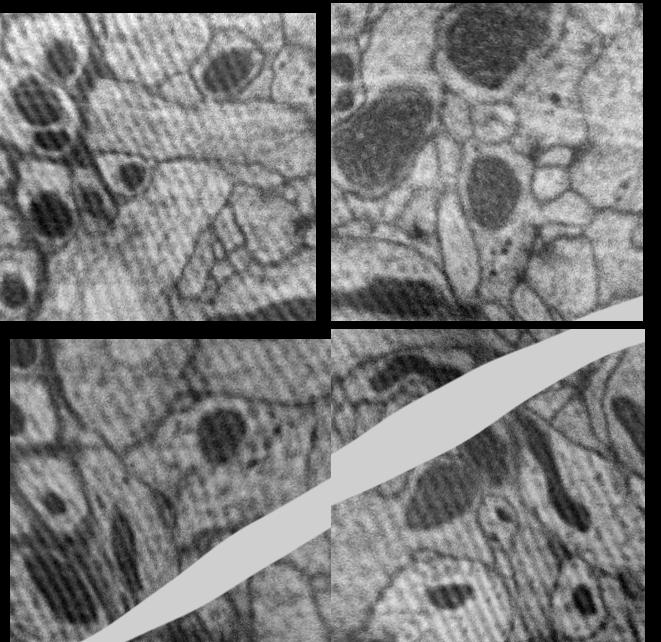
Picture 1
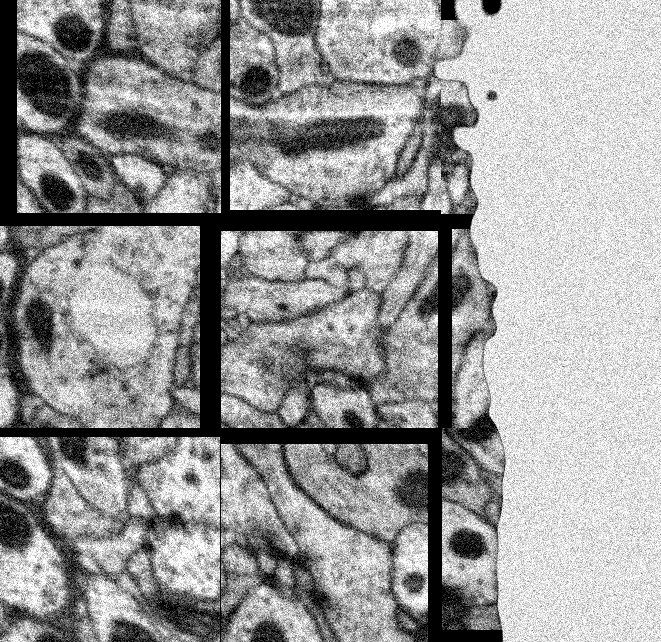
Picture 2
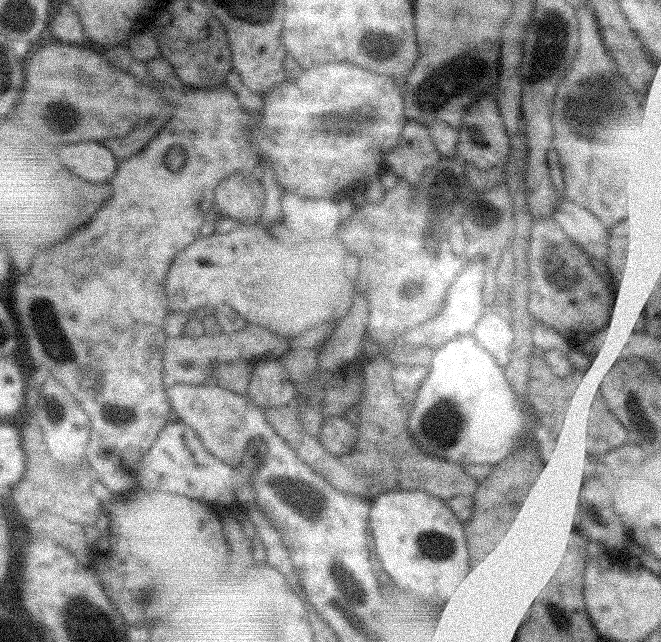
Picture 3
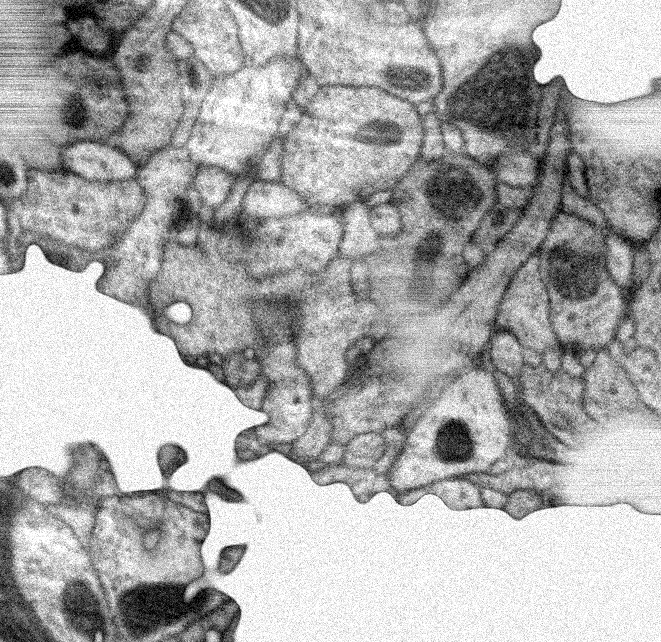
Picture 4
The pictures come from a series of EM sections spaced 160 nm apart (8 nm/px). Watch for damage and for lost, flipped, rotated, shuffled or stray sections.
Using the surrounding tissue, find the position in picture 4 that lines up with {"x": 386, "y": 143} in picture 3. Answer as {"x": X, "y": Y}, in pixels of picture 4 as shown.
{"x": 399, "y": 160}

